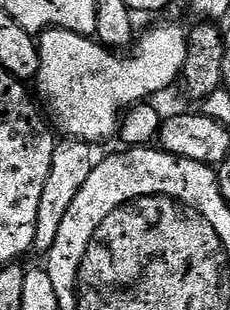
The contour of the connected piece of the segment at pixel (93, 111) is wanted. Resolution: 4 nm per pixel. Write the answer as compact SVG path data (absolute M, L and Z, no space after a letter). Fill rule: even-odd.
M161 25L142 37L140 34L131 52L122 55L96 40L80 37L68 30L48 29L40 34L37 41L39 71L35 78L36 100L48 124L62 138L90 143L105 141L112 133L114 136L118 132L126 110L148 102L156 93L178 84L187 59L186 40L184 28Z

